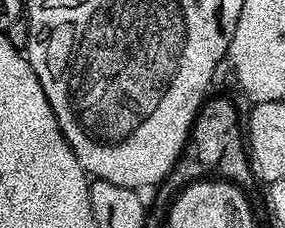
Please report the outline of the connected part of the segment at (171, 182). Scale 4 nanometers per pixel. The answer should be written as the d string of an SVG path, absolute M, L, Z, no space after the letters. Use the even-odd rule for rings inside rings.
M225 96L206 99L193 119L193 127L189 129L189 139L180 158L174 162L173 168L161 181L157 192L157 204L162 210L168 209L178 195L197 181L206 178L220 178L238 186L254 183L253 171L249 169L247 144L243 139L243 116Z

